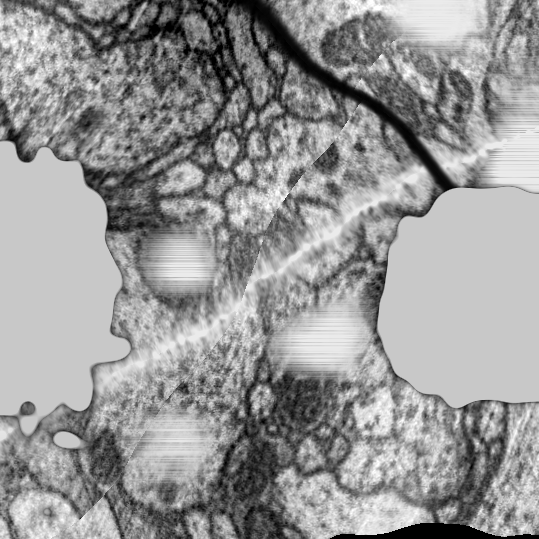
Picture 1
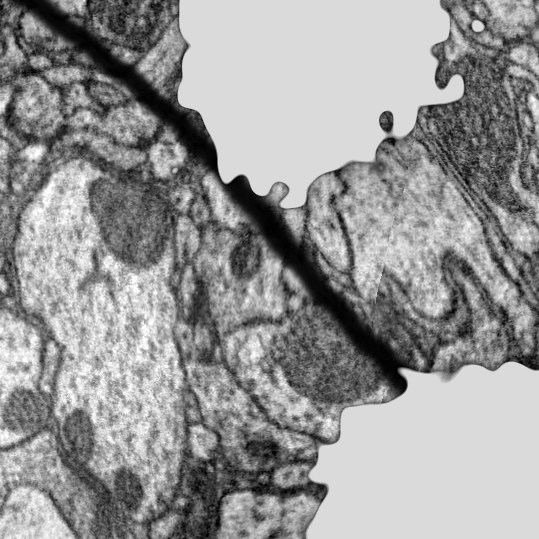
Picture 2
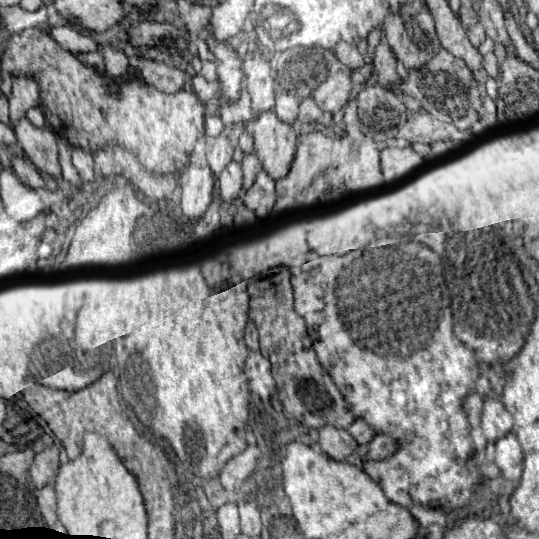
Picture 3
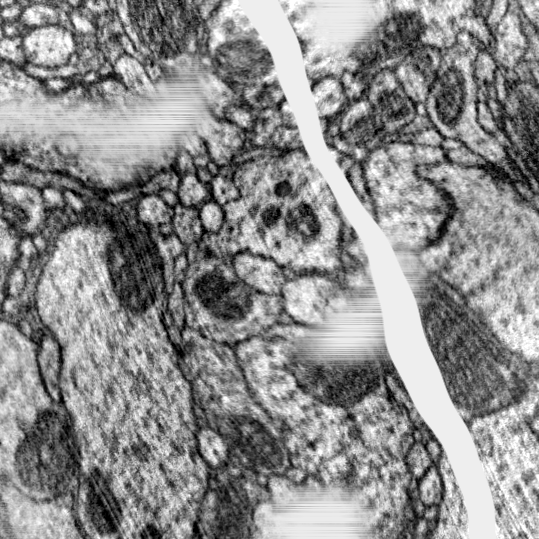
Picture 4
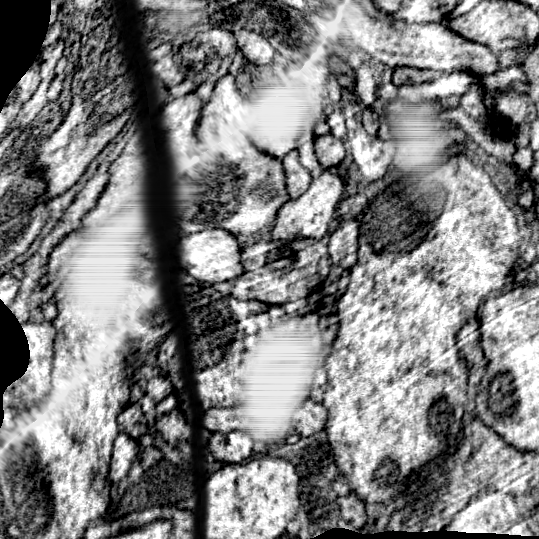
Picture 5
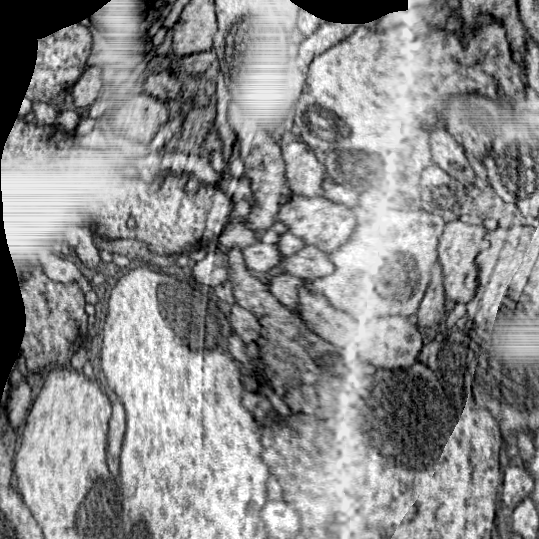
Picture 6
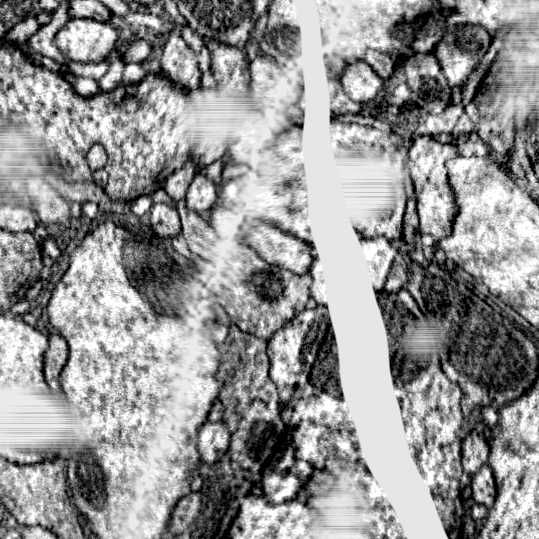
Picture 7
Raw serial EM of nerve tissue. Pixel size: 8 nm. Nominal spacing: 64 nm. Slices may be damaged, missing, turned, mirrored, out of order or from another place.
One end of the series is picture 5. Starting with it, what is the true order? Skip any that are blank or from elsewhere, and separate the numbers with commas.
5, 2, 3, 6, 7, 4, 1

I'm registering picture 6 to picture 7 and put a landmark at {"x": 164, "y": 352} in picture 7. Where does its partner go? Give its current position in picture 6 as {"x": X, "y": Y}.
{"x": 194, "y": 403}

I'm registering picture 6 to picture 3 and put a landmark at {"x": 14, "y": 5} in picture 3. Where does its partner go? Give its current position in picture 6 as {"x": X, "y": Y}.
{"x": 72, "y": 131}

